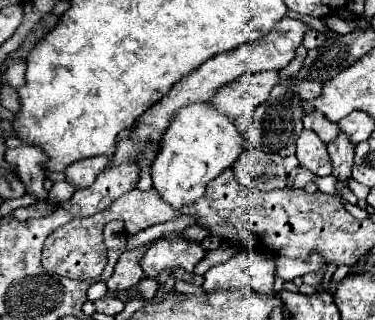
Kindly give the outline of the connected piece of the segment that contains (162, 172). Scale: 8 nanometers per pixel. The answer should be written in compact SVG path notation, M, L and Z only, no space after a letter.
M199 102L195 106L185 106L169 124L167 132L163 134L163 146L161 152L157 154L157 158L151 164L151 178L153 178L153 186L159 192L159 196L171 204L175 210L181 210L183 206L195 204L203 194L207 184L217 178L223 170L231 168L233 162L239 158L239 154L243 152L243 136L237 132L237 126L231 118L227 118L225 114L215 112L215 108L211 108L205 102Z

